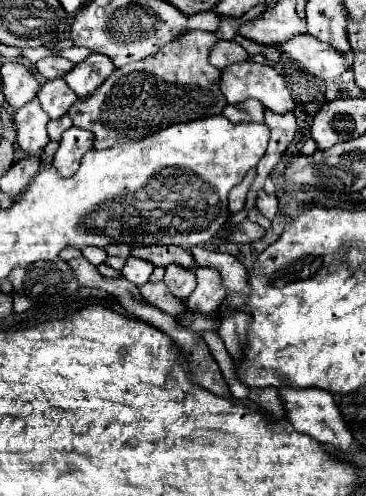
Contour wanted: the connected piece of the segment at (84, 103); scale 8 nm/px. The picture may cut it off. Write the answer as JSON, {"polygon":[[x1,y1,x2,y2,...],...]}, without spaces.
{"polygon":[[189,32,181,40,167,42,165,46,161,46,161,50,155,56,117,68,93,94,89,94,89,98,77,98,77,102,69,108,69,118,73,120,73,126,93,132,95,136,93,148,105,150,115,144,147,138,149,134,155,134,157,130,167,128,171,124,191,122,203,116,207,118,207,116,221,114,227,102,219,90,219,70,215,66,209,66,207,60,209,48,215,42,217,38,211,32]]}

